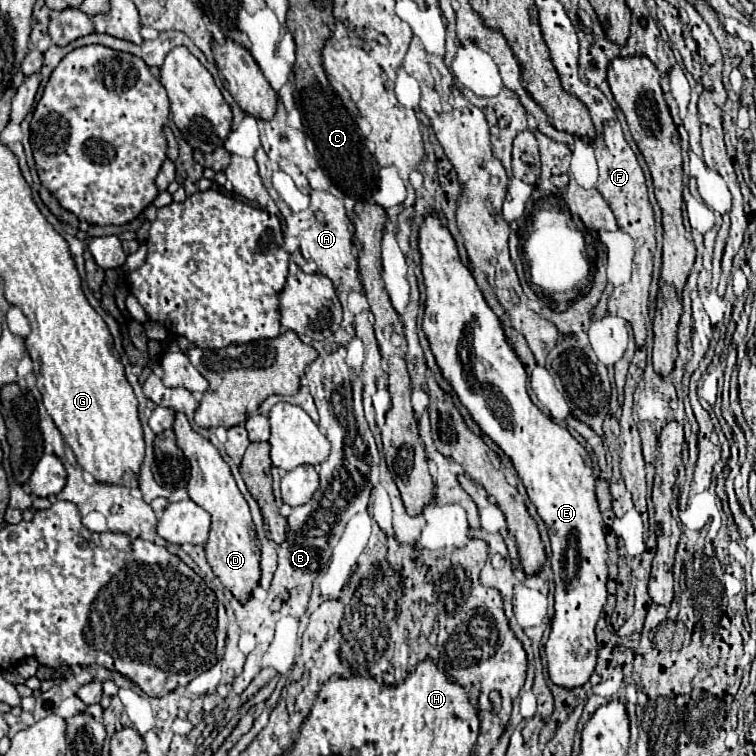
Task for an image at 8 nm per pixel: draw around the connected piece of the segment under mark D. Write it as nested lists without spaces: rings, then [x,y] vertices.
[[[183,412],[175,414],[173,430],[177,436],[177,446],[181,446],[181,452],[185,454],[185,458],[189,460],[189,466],[191,466],[191,476],[187,482],[189,498],[211,514],[211,530],[209,530],[209,538],[205,542],[207,562],[213,568],[215,576],[223,582],[223,586],[229,588],[231,594],[239,602],[245,602],[249,598],[251,590],[257,586],[259,576],[261,576],[259,540],[255,536],[255,526],[253,526],[253,520],[249,514],[249,506],[247,506],[243,494],[239,492],[233,476],[231,476],[231,470],[229,470],[227,462],[221,458],[219,450],[207,438],[203,438],[199,432],[195,432],[191,428],[191,424]]]

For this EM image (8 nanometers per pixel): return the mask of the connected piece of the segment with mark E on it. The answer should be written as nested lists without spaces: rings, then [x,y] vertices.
[[[427,212],[419,228],[419,252],[421,252],[421,270],[425,278],[425,314],[423,314],[423,332],[431,344],[437,364],[443,370],[443,376],[451,382],[459,400],[467,406],[473,420],[481,430],[511,458],[523,486],[527,488],[529,500],[535,504],[539,516],[543,518],[549,538],[551,538],[551,568],[555,576],[555,616],[551,624],[551,634],[545,644],[547,670],[553,684],[563,688],[583,686],[595,668],[597,660],[597,642],[595,642],[595,624],[605,606],[607,598],[607,544],[603,534],[603,520],[595,500],[595,480],[591,472],[591,456],[587,450],[567,432],[567,428],[557,426],[547,414],[543,414],[527,394],[527,374],[515,354],[507,344],[503,326],[495,312],[485,302],[471,270],[461,262],[457,244],[449,234],[447,220],[437,212]]]

